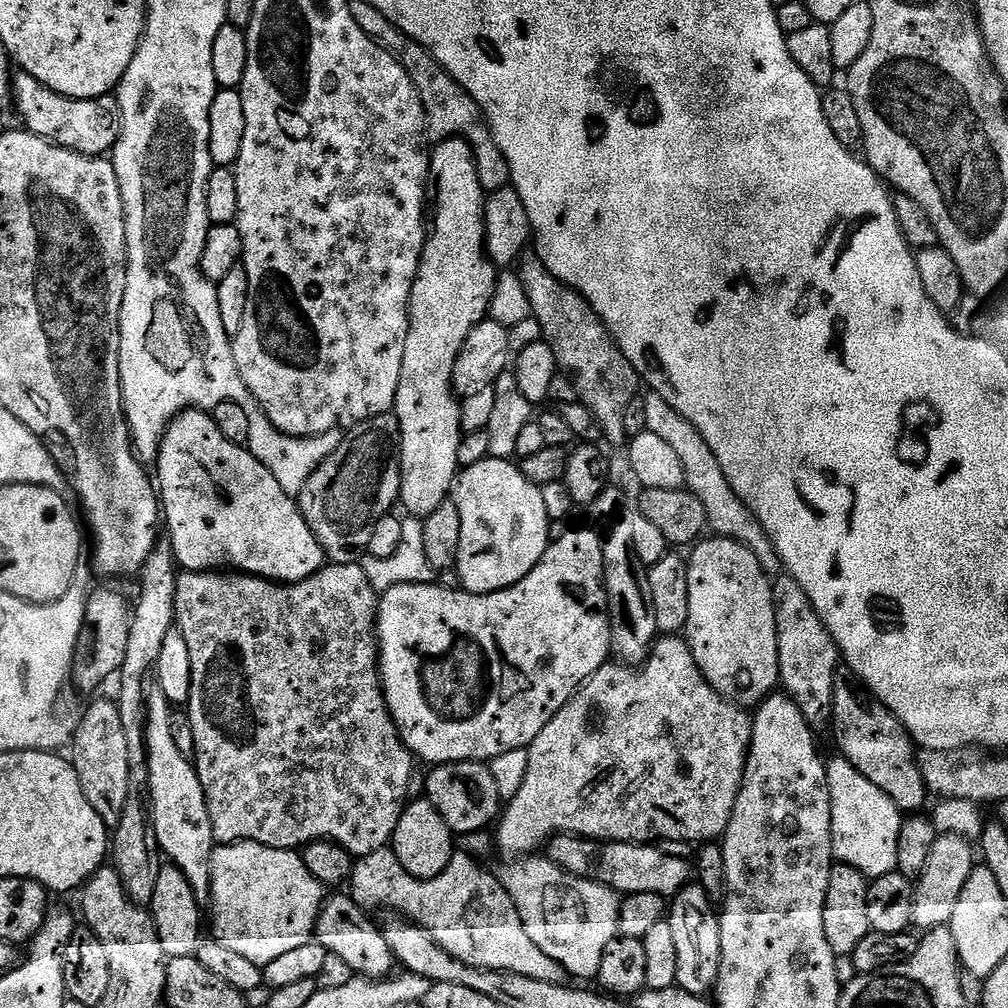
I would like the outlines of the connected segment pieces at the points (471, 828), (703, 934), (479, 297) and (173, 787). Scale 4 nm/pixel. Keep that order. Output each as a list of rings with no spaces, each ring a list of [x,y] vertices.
[[[463,760],[435,765],[431,771],[424,780],[423,795],[434,806],[434,810],[442,814],[442,822],[446,822],[446,826],[457,837],[485,831],[489,827],[487,824],[491,825],[501,815],[502,801],[498,794],[498,782],[494,782],[494,774],[487,763]]]
[[[689,883],[688,887],[671,897],[666,923],[670,926],[670,935],[674,937],[678,953],[676,987],[695,996],[707,997],[715,989],[722,966],[722,930],[717,905],[710,902],[706,890],[699,883]]]
[[[459,138],[442,140],[431,149],[430,184],[434,189],[434,196],[436,192],[436,225],[433,228],[431,225],[430,235],[424,241],[424,256],[420,260],[420,269],[412,287],[412,325],[406,338],[406,350],[402,358],[402,378],[398,382],[398,394],[396,395],[396,407],[394,409],[394,414],[400,423],[400,433],[402,434],[402,486],[400,487],[399,503],[402,505],[402,508],[404,504],[405,510],[408,511],[407,515],[412,518],[425,518],[434,514],[453,495],[456,477],[462,468],[459,458],[460,444],[464,441],[466,435],[462,424],[462,414],[460,413],[462,404],[454,387],[456,363],[460,358],[460,352],[464,349],[464,344],[470,338],[470,334],[489,315],[498,289],[498,276],[496,278],[498,268],[488,254],[488,229],[484,221],[486,193],[484,187],[480,185],[476,156],[473,154],[472,147],[468,145],[467,140]]]
[[[162,738],[151,741],[148,757],[148,787],[146,800],[150,805],[150,832],[154,837],[154,844],[169,856],[171,867],[176,868],[187,880],[192,892],[204,894],[208,892],[208,870],[212,859],[214,841],[212,827],[208,818],[204,791],[200,786],[200,779],[196,776],[196,769],[191,759],[184,758],[185,753],[178,747],[175,739]]]

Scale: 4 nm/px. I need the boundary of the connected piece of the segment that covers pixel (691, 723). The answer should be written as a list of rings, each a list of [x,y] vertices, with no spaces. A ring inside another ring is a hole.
[[[668,634],[657,639],[652,655],[643,666],[635,670],[623,663],[605,664],[597,675],[588,679],[583,688],[579,688],[572,695],[570,702],[566,702],[566,706],[562,706],[558,714],[554,714],[554,718],[550,718],[550,722],[546,722],[542,734],[538,734],[538,738],[534,738],[534,742],[527,747],[530,766],[526,770],[526,782],[522,782],[518,794],[514,794],[514,798],[507,801],[495,825],[497,828],[496,836],[494,832],[494,844],[495,847],[496,844],[500,847],[502,855],[508,856],[504,858],[527,858],[539,853],[557,834],[585,836],[588,840],[613,840],[627,844],[652,844],[669,840],[716,842],[723,837],[734,814],[740,787],[744,784],[744,765],[748,763],[748,747],[752,744],[753,717],[747,716],[744,713],[747,711],[739,703],[733,702],[708,681],[702,665],[696,660],[696,653],[692,651],[691,643],[687,639],[680,639],[684,638],[676,634]]]

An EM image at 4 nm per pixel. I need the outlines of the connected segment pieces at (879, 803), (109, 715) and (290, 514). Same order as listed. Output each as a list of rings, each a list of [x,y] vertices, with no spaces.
[[[843,754],[827,761],[830,786],[830,830],[832,855],[846,866],[854,866],[863,876],[875,878],[896,871],[898,838],[902,813],[889,796],[866,774],[862,774]]]
[[[96,700],[80,716],[76,724],[76,733],[71,733],[72,753],[70,759],[72,769],[78,774],[78,782],[82,786],[82,794],[86,794],[86,802],[94,808],[104,824],[114,826],[120,821],[126,798],[130,795],[128,783],[128,747],[126,732],[122,726],[120,709],[108,700]]]
[[[186,408],[177,413],[160,439],[154,463],[158,500],[166,524],[168,520],[166,540],[172,545],[172,557],[183,571],[235,570],[240,574],[261,576],[264,580],[297,584],[324,567],[324,551],[300,513],[299,503],[278,486],[274,474],[270,474],[247,447],[222,438],[222,430],[214,426],[207,411]]]

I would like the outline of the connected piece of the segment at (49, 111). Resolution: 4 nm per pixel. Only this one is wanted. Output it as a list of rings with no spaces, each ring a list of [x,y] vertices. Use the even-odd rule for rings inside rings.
[[[17,71],[10,80],[10,96],[16,112],[24,119],[23,127],[35,136],[41,136],[59,148],[77,152],[82,156],[99,156],[111,153],[118,135],[118,116],[107,99],[79,100],[58,94],[30,74]]]

